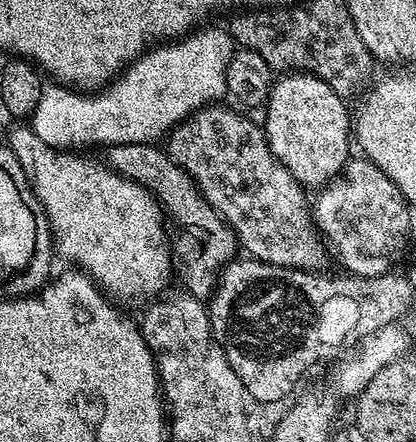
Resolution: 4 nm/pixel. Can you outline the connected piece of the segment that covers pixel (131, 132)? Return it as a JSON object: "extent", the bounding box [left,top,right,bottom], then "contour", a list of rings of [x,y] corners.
{"extent":[30,26,237,150],"contour":[[[200,26],[188,33],[186,36],[181,36],[179,40],[161,43],[159,46],[153,46],[148,49],[144,55],[132,61],[111,84],[92,91],[73,90],[65,85],[55,82],[49,83],[42,90],[42,94],[38,98],[38,106],[32,112],[30,117],[30,126],[34,130],[34,134],[38,134],[38,138],[42,138],[42,142],[46,142],[52,148],[61,150],[71,149],[72,144],[104,144],[103,146],[111,146],[114,144],[150,144],[160,142],[167,137],[168,133],[180,124],[188,116],[192,116],[200,108],[207,108],[217,102],[223,101],[228,96],[228,87],[226,86],[226,66],[230,66],[230,58],[236,53],[237,42],[227,30],[227,27],[208,28],[209,26]]]}

